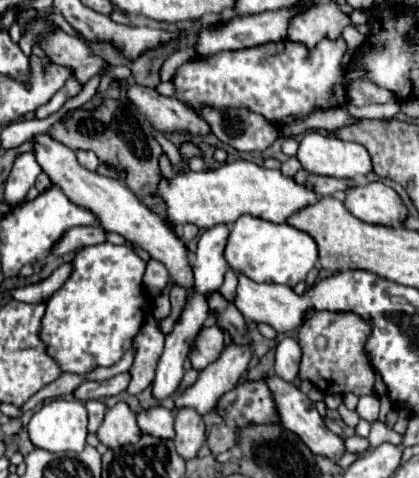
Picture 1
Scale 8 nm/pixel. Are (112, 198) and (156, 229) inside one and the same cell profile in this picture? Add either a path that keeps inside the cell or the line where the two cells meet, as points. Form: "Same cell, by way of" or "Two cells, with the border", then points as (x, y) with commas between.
Same cell, by way of (151, 221)

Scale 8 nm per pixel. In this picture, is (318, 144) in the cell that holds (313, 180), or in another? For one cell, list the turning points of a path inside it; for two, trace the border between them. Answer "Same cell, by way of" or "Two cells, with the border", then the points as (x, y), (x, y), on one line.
Two cells, with the border (309, 174), (337, 177), (340, 179), (348, 178), (358, 180)

